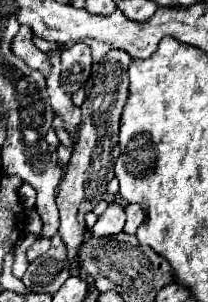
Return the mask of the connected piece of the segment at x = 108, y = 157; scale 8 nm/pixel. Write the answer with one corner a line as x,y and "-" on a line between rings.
111,50
105,54
105,58
99,64
93,66
91,78
85,84
87,96
85,96
85,102
81,104
83,122
79,126
79,142
67,164
67,172
61,180
59,194
57,194
57,208
61,214
59,236
67,246
69,262
75,260
79,246
83,242
83,234
87,230
85,214
93,212
93,208
103,200
107,192
107,184
115,176
113,166
115,166
115,158
119,158
119,146
117,146
119,120
129,94
129,78
127,78
129,64
131,64
129,54
121,50

